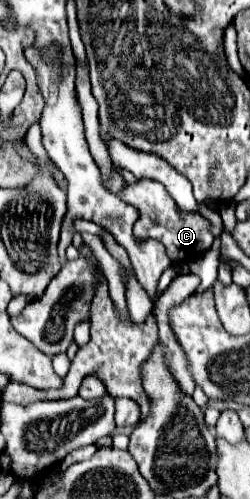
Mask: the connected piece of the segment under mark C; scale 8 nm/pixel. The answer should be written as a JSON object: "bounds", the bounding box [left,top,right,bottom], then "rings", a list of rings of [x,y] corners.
{"bounds":[118,179,214,263],"rings":[[[138,179],[134,185],[126,183],[126,187],[120,189],[118,195],[122,201],[134,205],[140,211],[140,219],[138,219],[138,229],[134,231],[138,239],[158,239],[160,243],[164,243],[170,259],[174,263],[184,263],[184,261],[194,261],[198,255],[202,255],[204,251],[208,251],[208,247],[212,245],[214,237],[210,233],[212,223],[198,215],[198,213],[186,213],[182,211],[176,201],[168,195],[168,191],[162,187],[162,183],[152,181],[152,179]]]}

